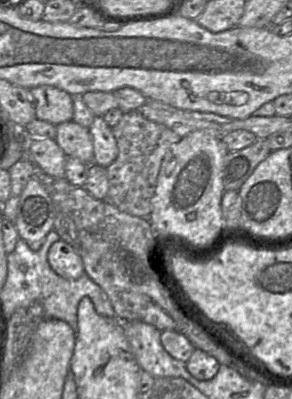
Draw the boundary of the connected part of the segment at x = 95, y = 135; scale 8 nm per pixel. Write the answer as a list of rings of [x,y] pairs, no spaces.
[[[95,116],[89,132],[93,140],[93,162],[107,168],[118,155],[118,146],[112,127],[106,123],[103,116]]]

